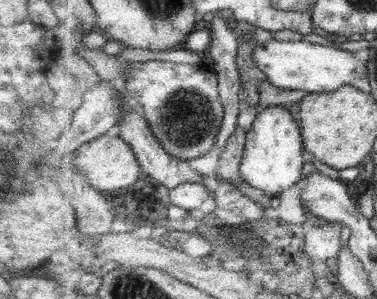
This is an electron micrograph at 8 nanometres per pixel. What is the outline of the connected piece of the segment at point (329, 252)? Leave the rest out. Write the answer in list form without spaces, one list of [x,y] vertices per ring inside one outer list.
[[[344,222],[318,226],[309,229],[305,234],[305,252],[314,264],[324,264],[330,258],[337,258],[340,250],[338,240]]]

